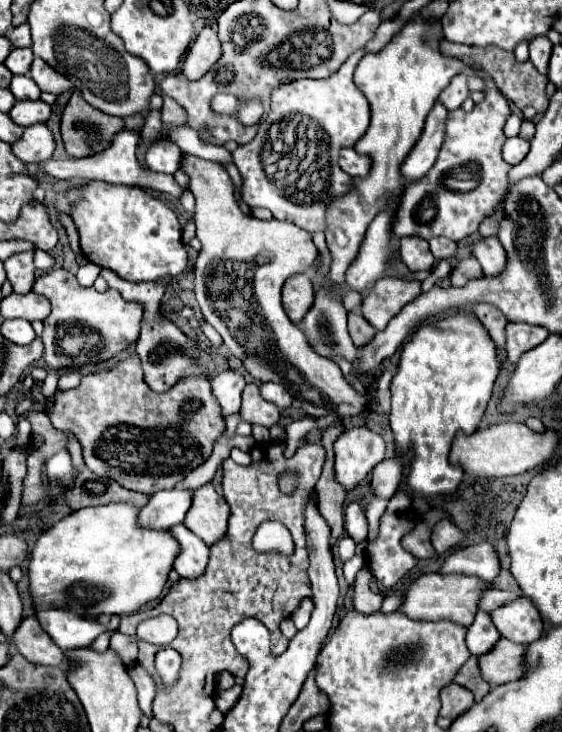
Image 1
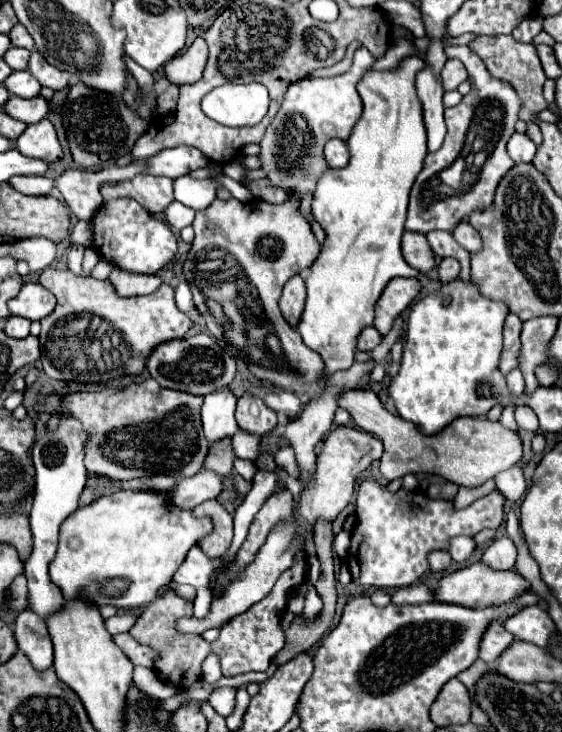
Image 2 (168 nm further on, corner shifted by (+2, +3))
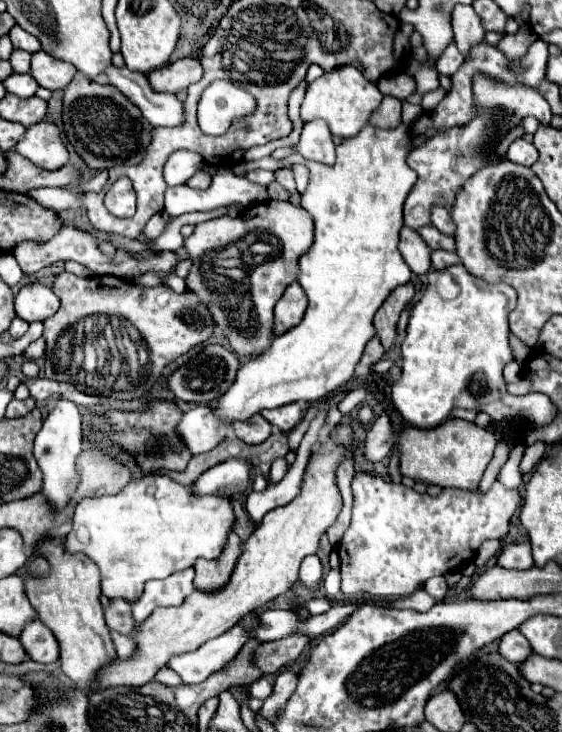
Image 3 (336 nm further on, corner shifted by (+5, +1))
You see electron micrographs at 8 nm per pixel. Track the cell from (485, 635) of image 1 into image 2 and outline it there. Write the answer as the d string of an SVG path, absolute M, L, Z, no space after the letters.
M492 621L492 625L488 625L488 629L484 631L484 637L480 641L478 657L484 659L486 663L492 663L512 641L514 641L514 637L498 621Z

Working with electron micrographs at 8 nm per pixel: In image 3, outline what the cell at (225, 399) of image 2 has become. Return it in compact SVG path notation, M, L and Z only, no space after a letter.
M193 407L181 417L177 435L193 455L199 455L217 447L225 439L227 429L229 425L219 421L209 407Z

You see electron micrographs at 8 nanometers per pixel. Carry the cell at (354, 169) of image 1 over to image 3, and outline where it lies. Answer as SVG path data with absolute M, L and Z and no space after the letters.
M321 119L307 121L301 131L301 141L295 147L276 149L271 156L275 159L284 159L291 154L303 155L305 159L313 159L325 165L335 163L335 143L329 131L329 125Z

